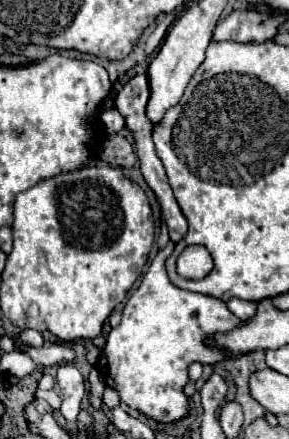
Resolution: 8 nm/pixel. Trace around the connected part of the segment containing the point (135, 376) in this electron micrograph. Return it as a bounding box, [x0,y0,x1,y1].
[96,242,240,422]

